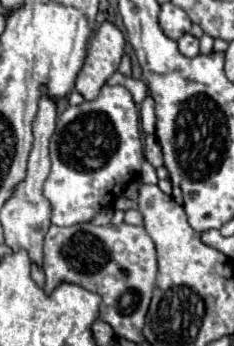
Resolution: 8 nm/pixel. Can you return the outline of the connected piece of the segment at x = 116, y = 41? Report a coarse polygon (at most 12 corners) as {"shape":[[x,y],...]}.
{"shape":[[102,23],[88,45],[76,91],[92,101],[118,71],[124,37]]}

